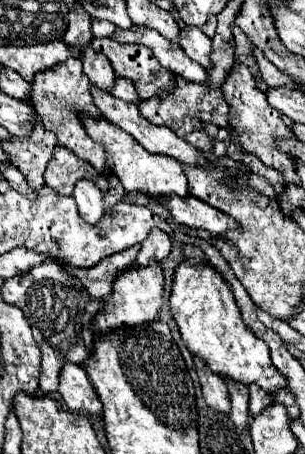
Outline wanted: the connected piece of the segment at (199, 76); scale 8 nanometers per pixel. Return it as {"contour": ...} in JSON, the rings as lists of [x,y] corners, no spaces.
{"contour":[[[133,25],[127,31],[117,29],[113,39],[121,41],[121,43],[141,43],[141,45],[149,47],[163,67],[167,67],[169,71],[175,71],[177,75],[183,75],[187,81],[205,83],[209,77],[209,73],[203,67],[199,67],[199,63],[195,63],[193,59],[187,59],[187,55],[183,53],[183,49],[179,45],[167,41],[163,35],[159,35],[157,31],[151,31],[147,27]]]}

